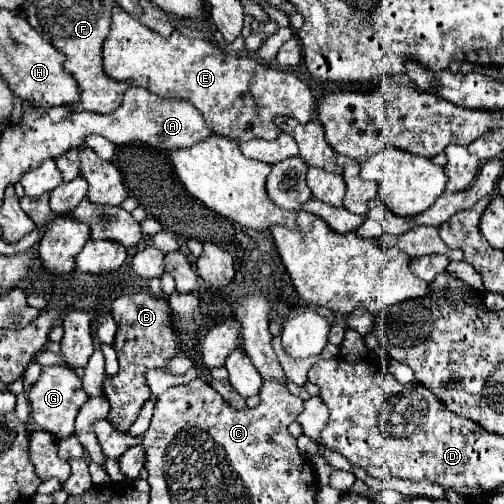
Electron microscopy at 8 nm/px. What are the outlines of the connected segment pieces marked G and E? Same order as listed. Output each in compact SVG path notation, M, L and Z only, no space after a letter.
M42 366L42 374L36 380L36 384L32 384L28 398L30 398L34 422L42 430L52 432L56 438L62 440L74 434L74 420L78 416L78 410L88 400L88 394L84 392L82 380L76 376L74 370L66 366Z
M114 8L112 12L112 30L108 36L108 42L104 42L104 72L122 82L128 80L134 86L146 88L148 92L168 98L168 100L186 100L204 116L208 128L212 128L214 134L230 138L230 140L252 140L264 138L274 140L278 137L280 129L276 126L276 116L292 116L300 124L306 124L310 118L314 118L314 96L310 88L292 72L284 70L272 70L262 64L258 64L254 58L244 58L236 54L226 54L216 44L200 38L188 38L180 32L172 32L172 36L166 40L158 32L146 28L136 18L132 18L128 12Z

